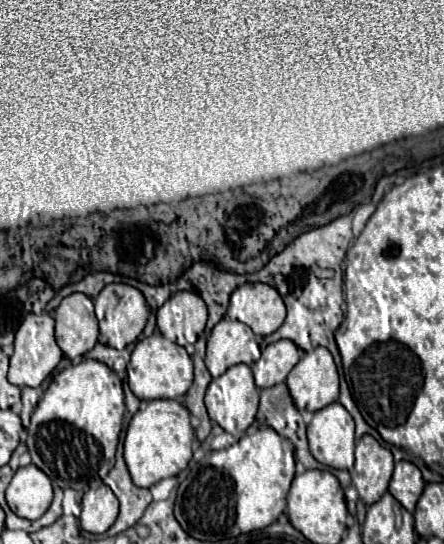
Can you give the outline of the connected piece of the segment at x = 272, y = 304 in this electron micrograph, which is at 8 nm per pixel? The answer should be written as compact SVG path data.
M245 283L233 291L227 315L251 327L255 335L269 335L285 321L285 303L271 285Z

